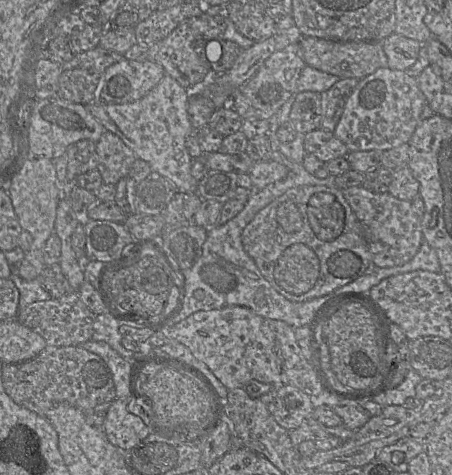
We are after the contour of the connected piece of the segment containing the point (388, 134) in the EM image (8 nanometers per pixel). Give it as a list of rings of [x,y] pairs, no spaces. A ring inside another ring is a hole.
[[[382,67],[359,80],[333,133],[349,152],[385,151],[408,143],[427,113],[428,103],[420,90],[417,77],[403,70]]]

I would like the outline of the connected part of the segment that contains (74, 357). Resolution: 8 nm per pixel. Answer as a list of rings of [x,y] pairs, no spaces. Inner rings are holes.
[[[47,345],[30,360],[3,363],[2,383],[5,392],[16,404],[41,417],[47,417],[47,412],[58,405],[89,411],[98,404],[116,399],[114,381],[106,363],[98,355],[80,346]]]

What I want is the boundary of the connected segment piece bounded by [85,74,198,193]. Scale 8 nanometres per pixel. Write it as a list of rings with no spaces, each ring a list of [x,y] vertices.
[[[166,74],[152,90],[137,101],[123,104],[107,104],[96,100],[86,104],[85,107],[108,131],[120,137],[138,158],[146,161],[152,171],[159,173],[172,182],[177,191],[197,193],[198,181],[191,174],[193,158],[186,148],[186,139],[194,131],[188,119],[189,99],[190,91],[181,86],[173,77]]]

